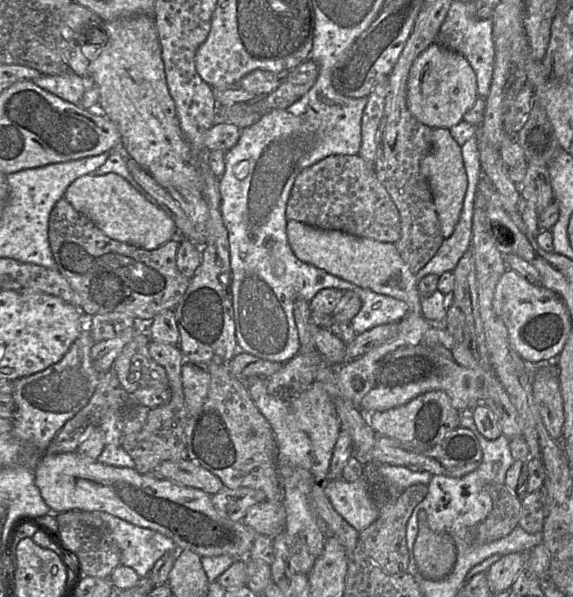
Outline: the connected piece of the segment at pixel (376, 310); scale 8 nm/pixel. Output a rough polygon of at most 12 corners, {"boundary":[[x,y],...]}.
{"boundary":[[367,290],[350,321],[356,334],[398,322],[404,301]]}

